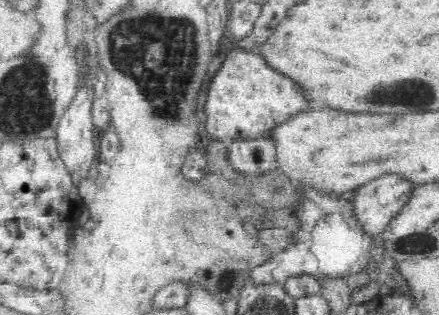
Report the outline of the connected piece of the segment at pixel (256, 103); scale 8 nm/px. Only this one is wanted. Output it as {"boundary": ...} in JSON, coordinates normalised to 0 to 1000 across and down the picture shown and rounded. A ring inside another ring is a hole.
{"boundary":[[[524,140],[513,149],[517,184],[472,279],[469,330],[462,346],[472,378],[465,390],[465,435],[472,444],[478,438],[492,438],[492,444],[515,438],[526,448],[615,438],[620,416],[656,390],[656,381],[663,381],[679,356],[706,349],[706,317],[692,305],[683,267],[670,248],[624,222],[606,197],[606,184],[597,184],[588,165],[579,171],[556,165]]]}

